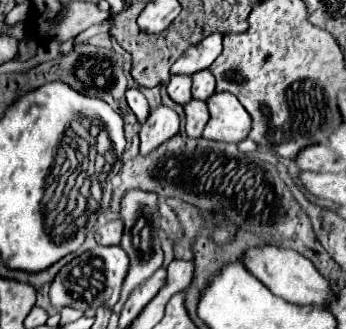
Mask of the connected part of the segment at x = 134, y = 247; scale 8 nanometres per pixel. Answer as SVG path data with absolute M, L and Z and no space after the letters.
M130 189L126 191L126 195L122 197L122 211L120 211L120 219L124 223L124 233L122 233L122 239L120 239L120 245L124 247L124 251L128 253L130 261L132 261L132 269L128 271L126 279L124 279L124 285L122 285L122 295L118 299L118 303L114 305L114 313L120 313L130 291L136 289L140 283L144 283L148 277L154 275L156 269L162 267L162 259L164 259L164 253L162 253L162 247L160 247L160 239L158 239L158 227L160 227L160 211L158 211L158 203L160 203L160 197L152 191L142 191L142 189Z

